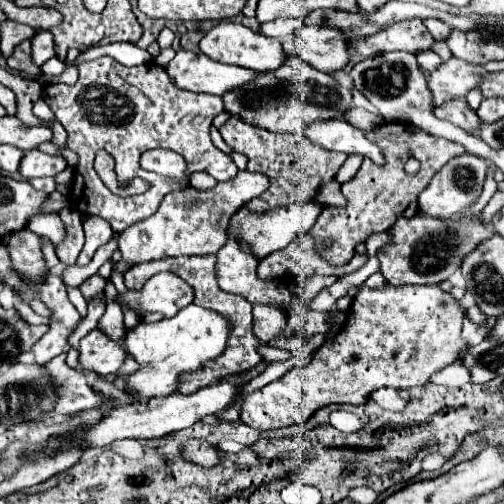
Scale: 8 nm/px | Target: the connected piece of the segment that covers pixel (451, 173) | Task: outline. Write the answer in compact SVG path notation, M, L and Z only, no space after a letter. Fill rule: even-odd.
M465 152L463 156L453 158L451 162L447 162L447 166L443 166L443 170L439 170L439 174L433 176L427 190L419 194L419 210L433 218L451 218L453 214L463 212L467 206L471 206L479 198L485 172L487 172L487 164L485 160L477 156L471 156Z

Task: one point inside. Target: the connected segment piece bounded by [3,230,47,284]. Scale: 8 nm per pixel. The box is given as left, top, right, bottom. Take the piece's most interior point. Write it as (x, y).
(24, 248)

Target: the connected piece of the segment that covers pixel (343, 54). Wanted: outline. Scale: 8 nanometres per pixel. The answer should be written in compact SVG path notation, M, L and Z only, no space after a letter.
M303 24L297 32L295 54L313 68L333 74L351 62L347 42L339 30Z

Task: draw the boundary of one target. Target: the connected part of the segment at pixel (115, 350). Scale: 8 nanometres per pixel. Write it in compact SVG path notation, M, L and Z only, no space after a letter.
M89 332L79 346L79 364L85 372L93 372L101 378L117 374L123 364L123 344L109 340L103 332Z

